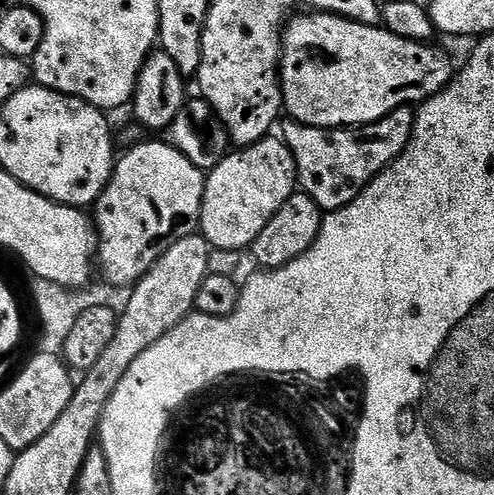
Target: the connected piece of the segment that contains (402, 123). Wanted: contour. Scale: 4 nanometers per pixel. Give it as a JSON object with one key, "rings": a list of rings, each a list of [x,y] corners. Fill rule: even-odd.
{"rings":[[[397,107],[392,113],[388,113],[388,117],[368,123],[365,127],[313,127],[307,123],[283,122],[280,138],[288,145],[294,158],[298,170],[297,186],[301,194],[312,197],[312,201],[316,201],[323,212],[335,211],[351,203],[393,159],[404,153],[414,132],[414,116],[415,112],[410,107]]]}

